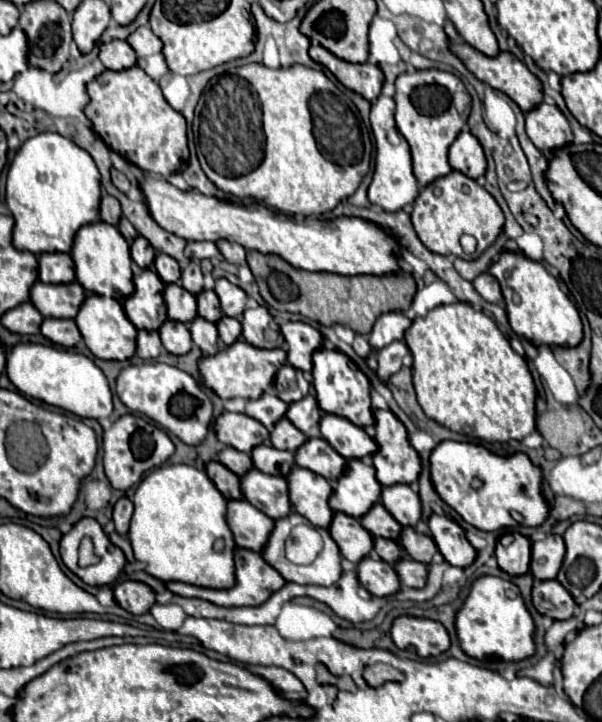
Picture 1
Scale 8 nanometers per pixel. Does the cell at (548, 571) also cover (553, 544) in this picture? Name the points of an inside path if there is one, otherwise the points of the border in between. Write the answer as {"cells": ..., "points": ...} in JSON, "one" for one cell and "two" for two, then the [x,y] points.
{"cells":"one","points":[[553,558]]}

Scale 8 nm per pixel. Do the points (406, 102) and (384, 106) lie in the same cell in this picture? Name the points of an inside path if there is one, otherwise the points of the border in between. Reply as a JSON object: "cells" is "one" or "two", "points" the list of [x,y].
{"cells":"two","points":[[394,98],[396,103],[394,116],[396,126],[409,144],[413,175],[415,175],[417,181]]}

